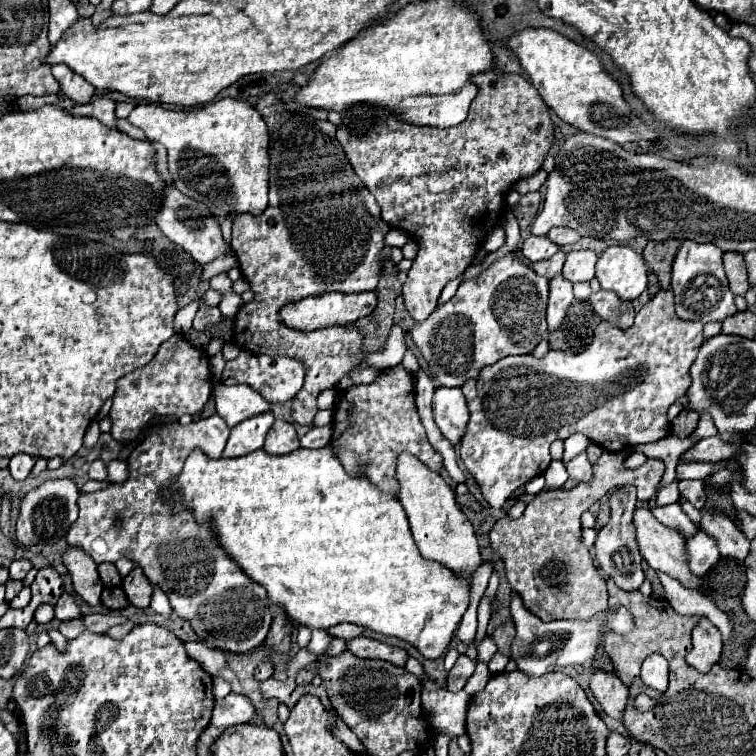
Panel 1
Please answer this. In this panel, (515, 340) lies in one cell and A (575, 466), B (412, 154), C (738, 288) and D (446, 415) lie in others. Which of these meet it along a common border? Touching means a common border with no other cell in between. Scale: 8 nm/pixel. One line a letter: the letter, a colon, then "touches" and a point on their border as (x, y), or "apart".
A: apart
B: touches (427, 316)
C: apart
D: touches (450, 386)

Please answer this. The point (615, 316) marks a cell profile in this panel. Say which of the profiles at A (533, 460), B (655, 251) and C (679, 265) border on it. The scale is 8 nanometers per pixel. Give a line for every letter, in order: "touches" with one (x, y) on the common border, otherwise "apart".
A: touches (617, 326)
B: apart
C: apart

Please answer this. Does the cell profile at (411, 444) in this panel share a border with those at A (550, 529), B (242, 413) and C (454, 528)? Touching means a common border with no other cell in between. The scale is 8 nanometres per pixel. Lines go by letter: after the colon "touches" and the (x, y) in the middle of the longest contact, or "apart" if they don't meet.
A: apart
B: apart
C: touches (418, 460)

